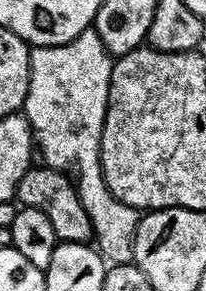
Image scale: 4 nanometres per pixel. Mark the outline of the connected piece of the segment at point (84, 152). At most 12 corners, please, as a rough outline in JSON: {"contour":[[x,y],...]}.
{"contour":[[93,28],[29,52],[23,113],[69,170],[100,254],[133,262],[141,212],[109,190],[113,58]]}

